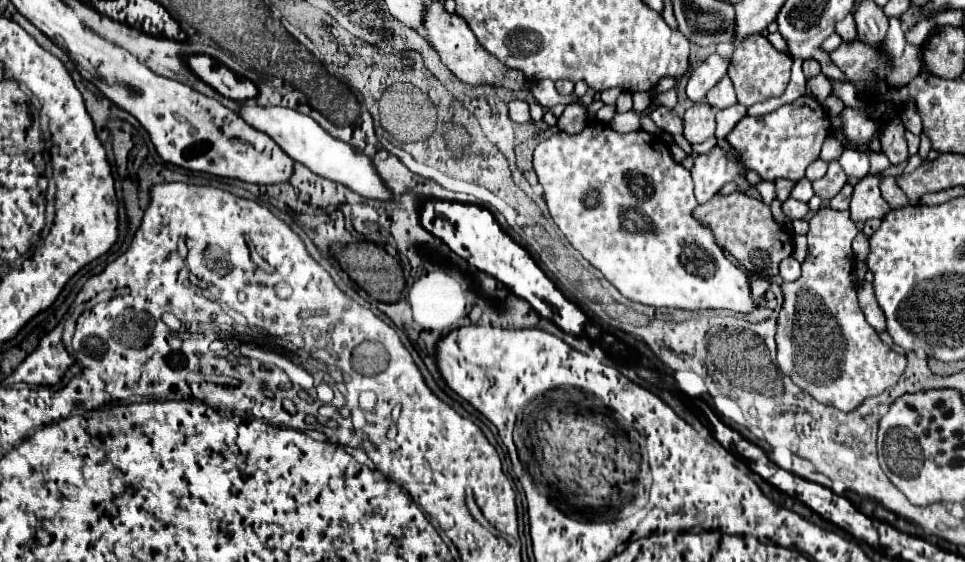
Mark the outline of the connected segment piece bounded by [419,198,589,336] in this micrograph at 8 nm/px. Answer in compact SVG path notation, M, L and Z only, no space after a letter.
M427 198L419 208L419 222L427 232L431 232L443 244L447 244L453 254L463 258L469 264L469 268L497 278L513 294L527 300L543 318L555 322L561 330L577 334L577 336L587 336L585 334L585 328L589 324L587 316L555 288L555 284L535 264L531 254L523 246L513 242L499 228L497 220L493 218L493 214L487 208L475 206L475 204Z

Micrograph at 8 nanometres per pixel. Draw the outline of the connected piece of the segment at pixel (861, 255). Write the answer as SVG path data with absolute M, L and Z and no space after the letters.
M859 232L855 236L855 240L853 240L853 254L855 254L857 260L865 262L867 260L867 252L869 252L869 238L863 232Z

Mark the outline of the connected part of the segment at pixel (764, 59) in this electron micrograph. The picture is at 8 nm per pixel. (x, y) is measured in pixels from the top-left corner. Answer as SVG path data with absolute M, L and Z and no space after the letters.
M751 34L735 48L727 74L731 76L731 82L735 86L737 102L749 108L757 102L763 102L773 96L781 96L785 92L791 74L791 58L775 50L763 34Z

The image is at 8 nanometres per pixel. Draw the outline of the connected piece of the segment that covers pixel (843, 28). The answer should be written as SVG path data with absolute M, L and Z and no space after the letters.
M845 16L845 20L841 20L839 24L837 24L837 28L835 28L835 32L841 36L841 40L843 42L851 42L855 36L857 36L857 30L855 30L855 20L853 20L853 16Z

